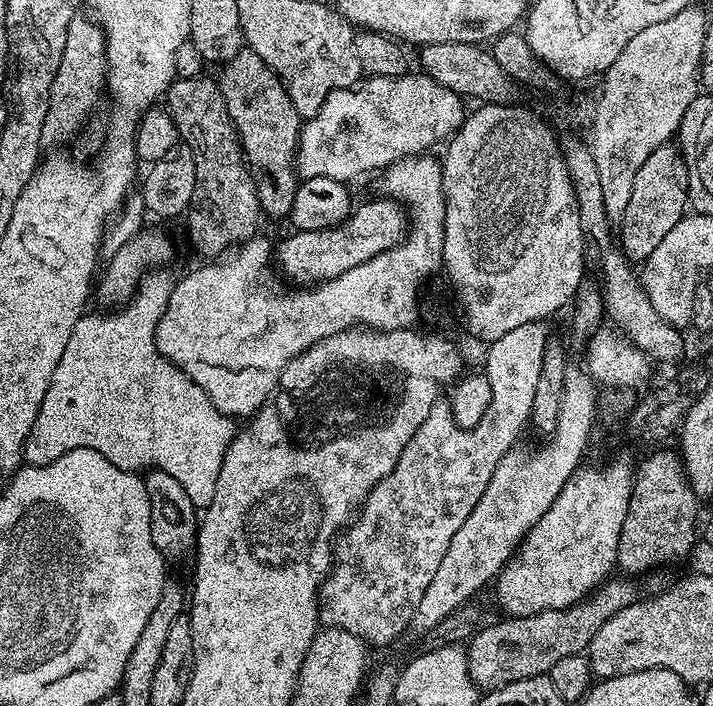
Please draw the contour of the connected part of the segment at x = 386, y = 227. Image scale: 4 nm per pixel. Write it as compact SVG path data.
M379 199L368 200L365 204L357 203L342 226L313 232L293 231L293 236L286 237L278 244L276 252L285 274L297 280L300 283L297 285L308 286L313 282L332 280L346 270L396 247L405 239L410 227L409 217L399 200Z

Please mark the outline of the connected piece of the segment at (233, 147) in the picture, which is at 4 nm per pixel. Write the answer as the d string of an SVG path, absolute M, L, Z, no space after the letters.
M177 78L173 80L171 88L166 93L166 101L168 100L167 107L180 130L181 141L191 148L196 156L196 189L191 209L186 216L192 244L204 255L204 258L219 258L233 246L239 245L257 233L256 223L262 220L262 209L256 193L258 184L257 181L252 181L253 173L246 163L236 123L233 122L228 113L228 107L224 101L224 95L220 92L219 83L215 79L208 79L181 80Z

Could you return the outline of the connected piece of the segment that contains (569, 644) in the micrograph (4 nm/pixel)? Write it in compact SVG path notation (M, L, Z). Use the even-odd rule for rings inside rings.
M616 579L605 580L591 596L569 608L546 610L529 616L508 616L500 618L504 620L497 624L485 623L472 636L466 648L470 678L476 687L491 690L510 682L522 682L522 678L547 676L561 658L583 653L604 622L614 618L618 610L635 604L638 599L635 579Z

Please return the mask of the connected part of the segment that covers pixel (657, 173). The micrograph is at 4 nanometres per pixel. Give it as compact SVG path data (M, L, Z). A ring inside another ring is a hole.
M675 143L658 146L634 177L634 190L630 190L630 202L623 216L619 217L620 244L625 256L633 262L643 262L654 254L658 242L674 230L674 226L686 214L689 207L688 172L684 169L684 157Z

